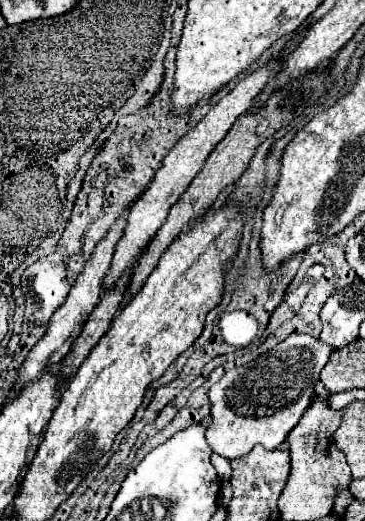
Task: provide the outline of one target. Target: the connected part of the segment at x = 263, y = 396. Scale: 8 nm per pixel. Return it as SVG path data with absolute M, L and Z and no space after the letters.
M292 334L284 342L280 342L276 348L258 356L256 360L226 372L222 376L222 380L210 388L210 418L212 418L212 422L206 430L208 446L216 454L220 454L228 460L248 454L256 444L276 450L286 440L290 430L300 422L302 414L306 412L308 404L312 402L314 386L320 380L320 370L326 366L332 350L334 350L332 346L320 342L318 338L312 338L310 334Z

